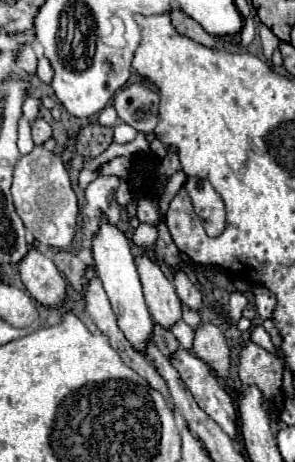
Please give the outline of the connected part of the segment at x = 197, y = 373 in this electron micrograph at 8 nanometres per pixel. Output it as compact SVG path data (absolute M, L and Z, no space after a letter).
M178 349L170 357L170 363L176 367L182 381L192 391L196 403L230 435L234 443L238 443L238 415L232 397L226 393L226 389L220 387L216 375L210 373L212 369L208 363L186 349Z

